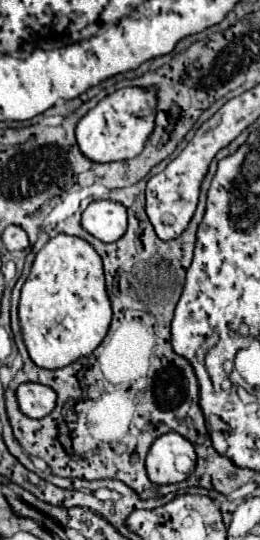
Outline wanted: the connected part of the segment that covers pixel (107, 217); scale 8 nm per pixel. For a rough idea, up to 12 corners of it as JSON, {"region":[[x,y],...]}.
{"region":[[92,201],[82,227],[104,243],[126,233],[128,213],[118,201]]}

